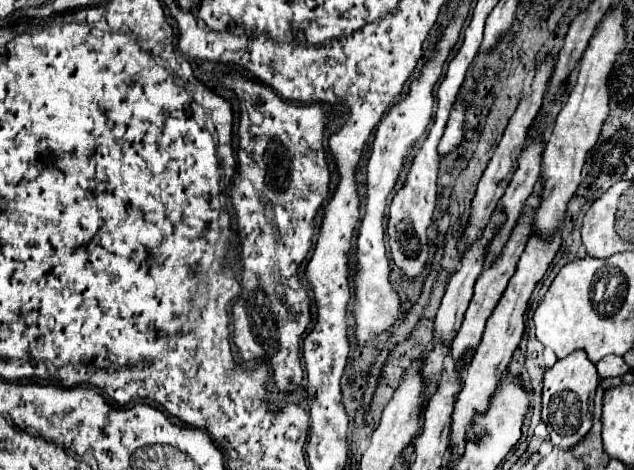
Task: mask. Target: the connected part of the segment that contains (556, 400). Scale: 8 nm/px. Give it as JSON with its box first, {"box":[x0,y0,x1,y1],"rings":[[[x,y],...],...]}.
{"box":[541,350,599,450],"rings":[[[577,350],[569,354],[567,358],[559,360],[553,368],[545,372],[543,378],[543,412],[541,420],[547,424],[547,432],[551,438],[551,444],[561,450],[571,450],[577,442],[585,438],[585,434],[591,430],[591,398],[595,396],[599,374],[593,362],[585,356],[585,352]]]}

